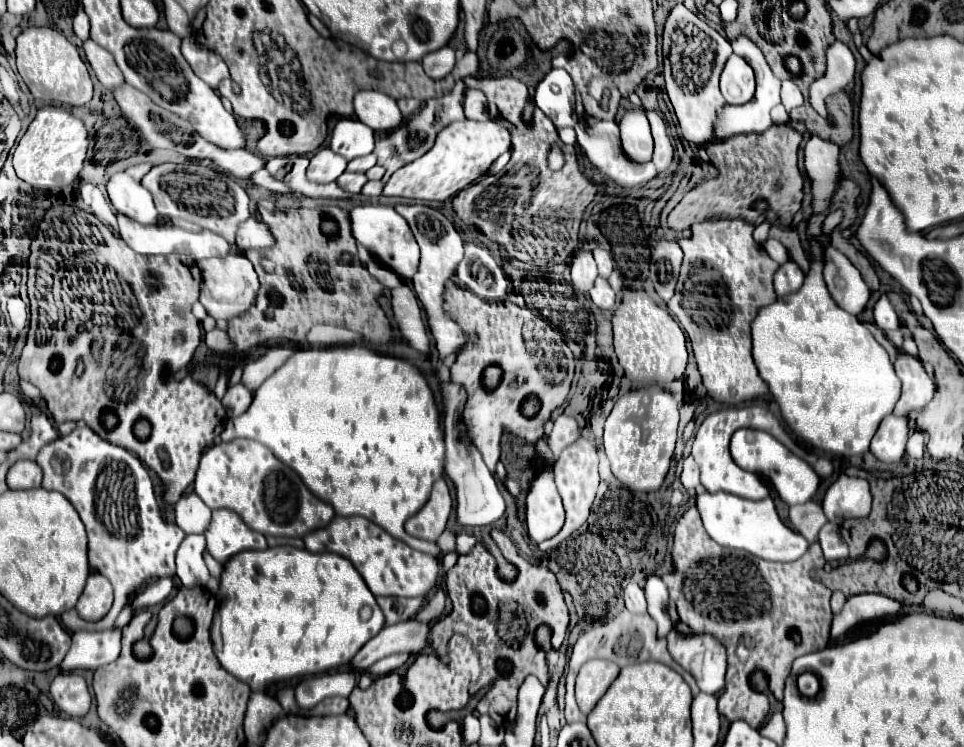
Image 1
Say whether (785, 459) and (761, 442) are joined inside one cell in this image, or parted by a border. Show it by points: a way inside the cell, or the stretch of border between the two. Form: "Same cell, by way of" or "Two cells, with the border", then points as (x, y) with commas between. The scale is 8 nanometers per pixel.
Same cell, by way of (773, 454)

